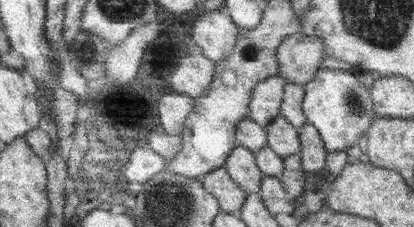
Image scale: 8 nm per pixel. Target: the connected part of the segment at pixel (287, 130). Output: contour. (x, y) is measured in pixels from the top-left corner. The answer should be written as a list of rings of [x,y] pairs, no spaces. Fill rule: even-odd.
[[[280,114],[266,130],[266,145],[281,158],[291,157],[300,153],[300,138],[296,129],[284,116]]]

